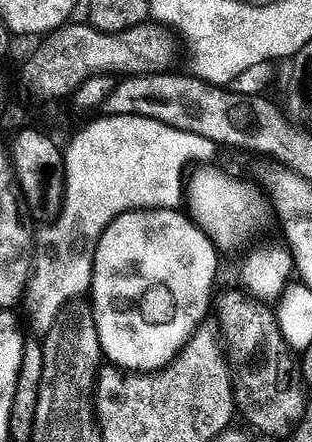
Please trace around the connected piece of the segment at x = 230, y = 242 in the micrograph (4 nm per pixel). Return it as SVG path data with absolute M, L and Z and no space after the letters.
M201 166L187 184L185 200L192 221L207 234L220 253L241 249L261 228L265 208L258 194L243 181L237 180L217 166Z

